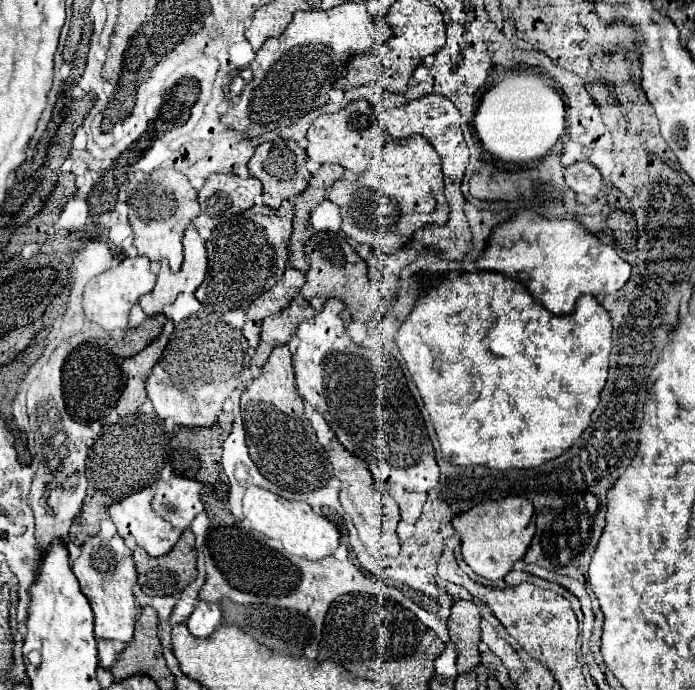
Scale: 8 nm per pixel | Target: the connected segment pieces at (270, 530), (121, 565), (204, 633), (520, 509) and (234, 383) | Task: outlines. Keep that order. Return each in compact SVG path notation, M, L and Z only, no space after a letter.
M250 487L244 495L244 515L252 523L252 529L258 533L264 533L266 537L280 539L288 553L308 559L308 561L320 561L328 555L332 555L340 545L340 533L338 529L322 515L316 515L312 507L304 501L286 501L278 497L276 493L270 493L260 487Z
M94 535L82 545L80 561L74 561L72 571L80 583L80 591L88 597L92 605L96 639L128 643L134 637L134 623L138 615L132 591L132 587L136 585L132 551L124 545L124 541L118 535L114 539L104 539L100 535Z
M200 601L198 607L194 609L194 613L188 619L188 629L194 637L200 639L208 639L220 625L222 625L222 611L220 605L216 603L206 603Z
M506 497L502 501L480 503L452 521L462 539L462 557L470 569L490 581L502 579L512 571L514 563L524 557L536 531L534 505L524 497Z
M178 311L170 343L146 381L148 399L160 419L172 419L182 427L212 427L232 391L252 383L248 369L252 355L254 347L250 347L246 333L234 331L222 315L214 315L214 311Z

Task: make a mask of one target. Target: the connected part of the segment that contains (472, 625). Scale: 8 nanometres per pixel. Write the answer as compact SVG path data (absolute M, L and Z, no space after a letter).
M456 601L450 611L448 631L458 651L458 673L468 673L480 663L480 609L470 601Z

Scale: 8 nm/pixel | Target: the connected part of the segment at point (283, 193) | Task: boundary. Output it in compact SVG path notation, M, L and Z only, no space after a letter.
M268 141L258 145L256 153L248 161L248 173L262 181L264 205L272 209L278 209L284 199L294 199L296 195L300 195L310 179L310 171L306 169L306 151L294 141Z

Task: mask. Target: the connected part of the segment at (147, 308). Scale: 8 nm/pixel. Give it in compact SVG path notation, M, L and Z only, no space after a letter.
M188 227L184 233L184 265L178 273L170 273L168 265L164 265L158 273L156 287L150 295L140 299L140 307L146 315L158 315L166 305L174 303L180 293L194 293L208 271L206 247L202 237L194 227Z

